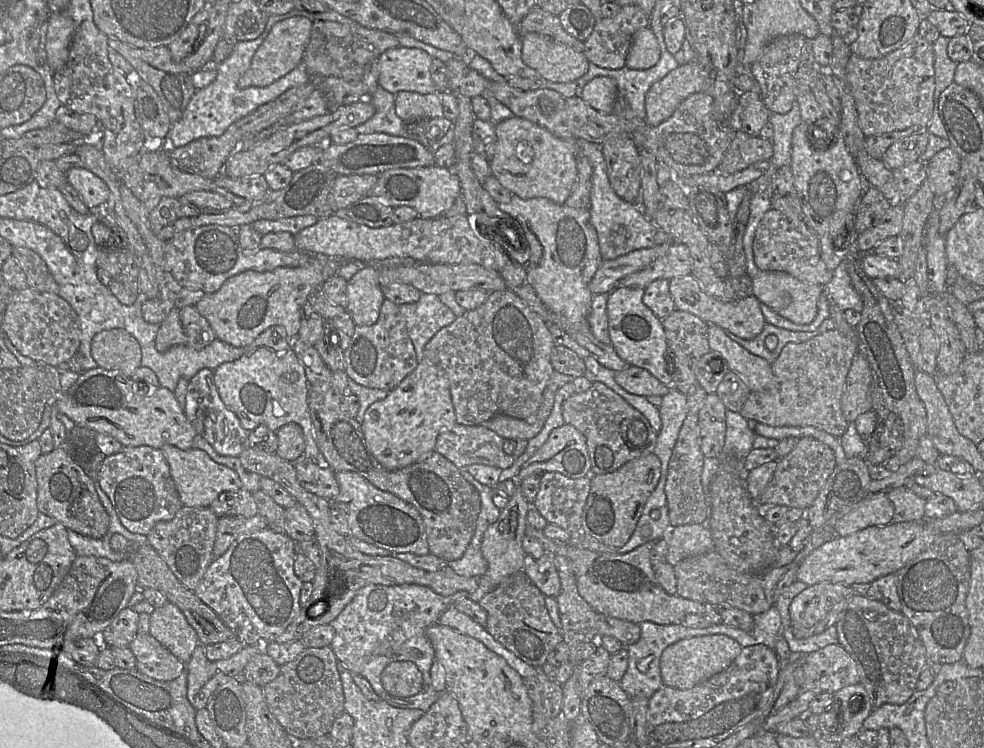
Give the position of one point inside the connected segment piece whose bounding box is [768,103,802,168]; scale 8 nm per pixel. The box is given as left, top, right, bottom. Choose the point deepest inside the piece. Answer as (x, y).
(783, 125)

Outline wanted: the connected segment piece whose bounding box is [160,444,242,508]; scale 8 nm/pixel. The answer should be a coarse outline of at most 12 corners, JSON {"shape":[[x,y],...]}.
{"shape":[[160,450],[183,506],[207,508],[242,488],[205,451]]}

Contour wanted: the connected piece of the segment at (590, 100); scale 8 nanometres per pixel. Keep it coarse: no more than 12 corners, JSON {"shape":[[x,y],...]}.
{"shape":[[597,76],[582,89],[581,99],[595,110],[611,113],[617,83]]}

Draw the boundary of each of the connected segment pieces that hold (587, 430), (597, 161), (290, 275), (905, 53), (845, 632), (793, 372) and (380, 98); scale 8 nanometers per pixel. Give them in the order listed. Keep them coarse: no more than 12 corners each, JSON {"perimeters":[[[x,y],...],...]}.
{"perimeters":[[[601,382],[568,398],[592,475],[653,453],[648,419]],[[601,145],[592,165],[590,221],[603,260],[655,245],[659,227],[610,185]],[[325,256],[247,270],[196,304],[216,338],[296,337]],[[933,43],[852,54],[846,80],[866,137],[926,129]],[[857,592],[835,627],[875,708],[930,662],[906,616]],[[856,333],[786,344],[739,413],[840,438]],[[381,86],[367,95],[375,114],[358,134],[407,136],[395,95]]]}

